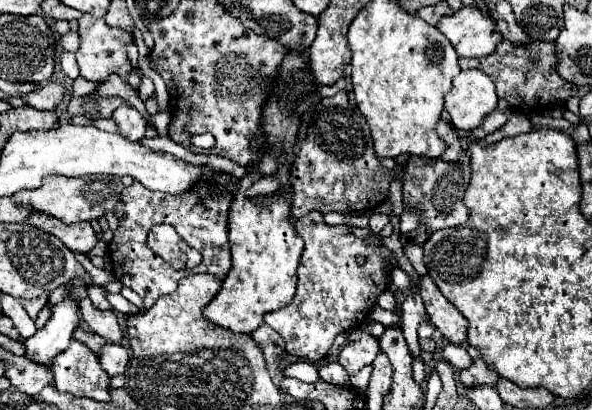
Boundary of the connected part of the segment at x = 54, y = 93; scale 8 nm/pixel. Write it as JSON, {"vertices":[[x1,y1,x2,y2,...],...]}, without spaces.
{"vertices":[[45,84,43,88,35,90,35,92,29,92,29,94,23,94,21,98,31,106,31,108,37,108,37,110,53,110,61,100,63,96,67,94,67,88,63,84]]}

